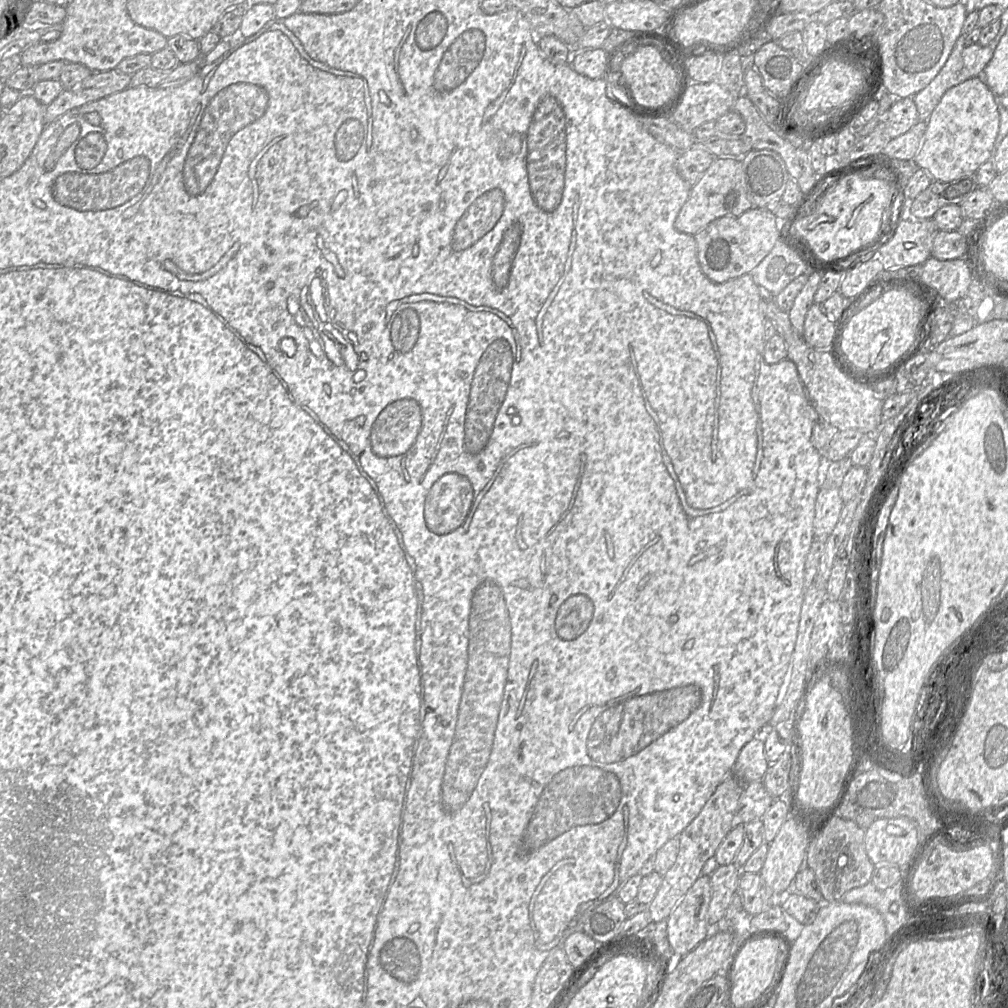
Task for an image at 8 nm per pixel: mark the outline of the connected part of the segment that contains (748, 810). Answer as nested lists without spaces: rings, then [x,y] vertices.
[[[762,780],[744,784],[738,810],[732,820],[732,828],[761,819],[774,800]]]

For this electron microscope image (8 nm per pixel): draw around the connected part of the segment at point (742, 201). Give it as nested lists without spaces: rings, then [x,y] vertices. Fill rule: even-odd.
[[[715,157],[700,180],[691,187],[689,197],[679,211],[674,226],[682,233],[695,235],[718,218],[740,216],[752,207],[742,162],[732,157]]]

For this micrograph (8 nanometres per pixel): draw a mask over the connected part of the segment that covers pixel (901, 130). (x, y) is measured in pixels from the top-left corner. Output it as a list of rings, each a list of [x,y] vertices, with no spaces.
[[[913,97],[895,99],[885,113],[885,128],[890,139],[908,132],[919,122],[919,115]]]

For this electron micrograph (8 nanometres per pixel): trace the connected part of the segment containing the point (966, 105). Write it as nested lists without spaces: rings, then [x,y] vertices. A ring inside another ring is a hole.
[[[982,77],[970,78],[945,92],[927,120],[923,143],[913,160],[920,169],[929,173],[934,182],[950,182],[964,174],[976,173],[993,155],[999,125],[998,97],[989,89]]]

